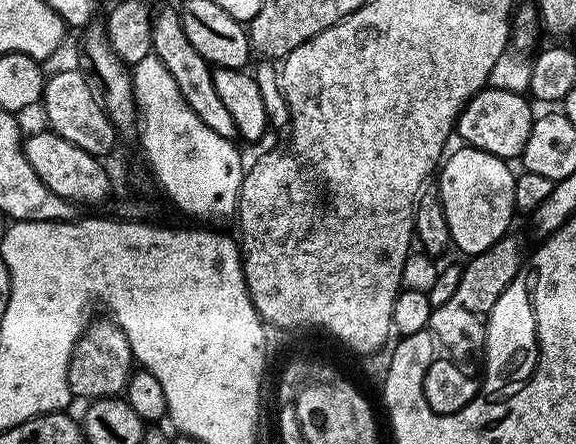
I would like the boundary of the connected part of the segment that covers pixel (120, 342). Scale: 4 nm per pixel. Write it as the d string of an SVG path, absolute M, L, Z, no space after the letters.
M95 321L78 340L70 357L66 380L75 399L117 398L125 391L132 373L132 355L124 332L113 321Z

